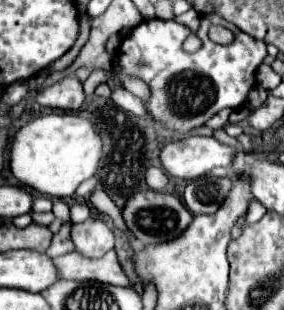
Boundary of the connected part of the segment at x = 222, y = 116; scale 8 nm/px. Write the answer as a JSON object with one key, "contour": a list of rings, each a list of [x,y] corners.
{"contour":[[[229,108],[221,110],[218,114],[208,120],[206,126],[213,130],[223,128],[228,123],[228,119],[232,111],[233,110]]]}

